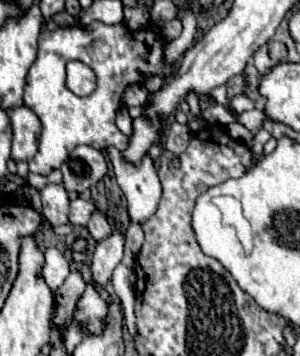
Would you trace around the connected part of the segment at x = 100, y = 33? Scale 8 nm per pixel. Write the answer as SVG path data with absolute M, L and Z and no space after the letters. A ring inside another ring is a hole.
M94 21L88 27L72 25L60 27L56 31L44 29L38 39L38 57L32 63L26 87L24 87L24 105L32 109L40 123L42 133L38 141L38 153L28 163L30 173L48 175L52 169L58 169L68 153L76 145L90 145L94 149L116 147L124 149L128 145L128 137L116 127L116 111L122 103L122 93L132 83L144 83L148 75L168 77L174 67L164 65L164 45L166 41L158 35L156 29L140 29L128 37L128 27L120 25L104 25ZM82 61L92 67L96 75L96 89L88 97L78 97L66 87L66 63Z

